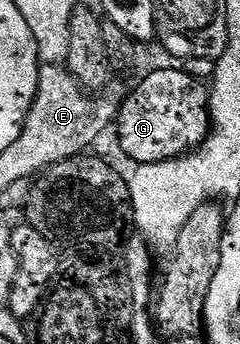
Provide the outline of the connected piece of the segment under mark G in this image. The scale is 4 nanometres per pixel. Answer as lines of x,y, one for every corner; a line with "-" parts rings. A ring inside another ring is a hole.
183,67
177,69
155,69
127,98
122,98
117,118
121,147
129,158
141,165
165,163
199,148
211,131
211,94
202,80
186,73

